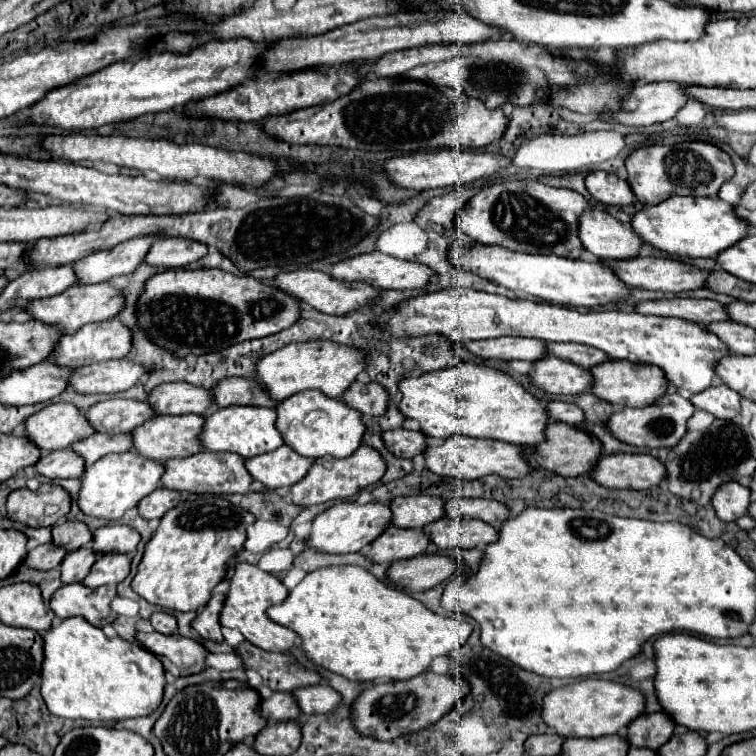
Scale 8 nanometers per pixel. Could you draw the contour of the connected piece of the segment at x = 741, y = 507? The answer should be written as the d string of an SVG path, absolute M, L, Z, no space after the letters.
M727 481L717 489L711 499L715 515L721 521L737 521L747 515L747 507L751 503L751 491L737 481Z

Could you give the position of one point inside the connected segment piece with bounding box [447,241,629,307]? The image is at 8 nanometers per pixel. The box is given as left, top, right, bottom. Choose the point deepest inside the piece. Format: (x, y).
(573, 282)

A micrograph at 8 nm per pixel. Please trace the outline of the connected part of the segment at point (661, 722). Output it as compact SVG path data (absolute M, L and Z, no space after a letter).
M651 713L641 715L629 723L629 727L623 731L623 737L631 747L647 747L657 751L669 737L673 735L675 725L665 717L665 713Z

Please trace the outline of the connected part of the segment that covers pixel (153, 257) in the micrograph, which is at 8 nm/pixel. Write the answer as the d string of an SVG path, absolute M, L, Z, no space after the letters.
M165 237L153 243L145 263L159 267L185 267L207 255L207 245L187 237Z

